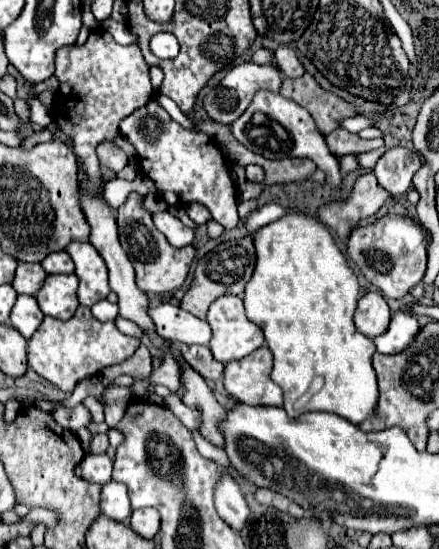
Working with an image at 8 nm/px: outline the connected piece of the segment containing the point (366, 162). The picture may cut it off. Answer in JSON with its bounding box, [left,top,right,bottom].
[358,149,384,169]

